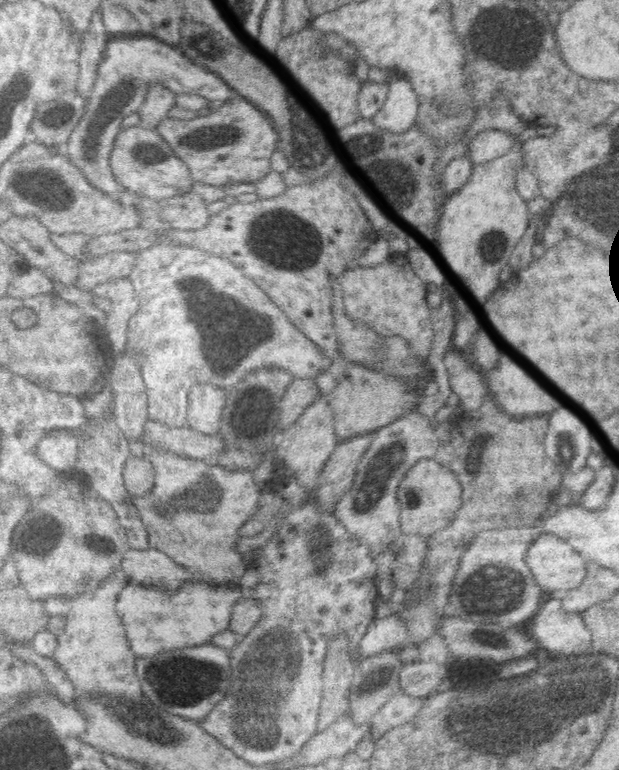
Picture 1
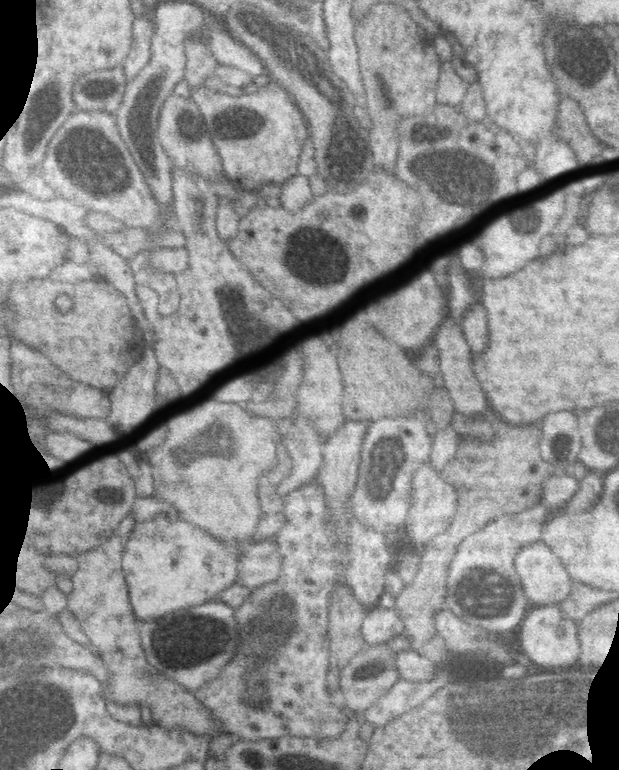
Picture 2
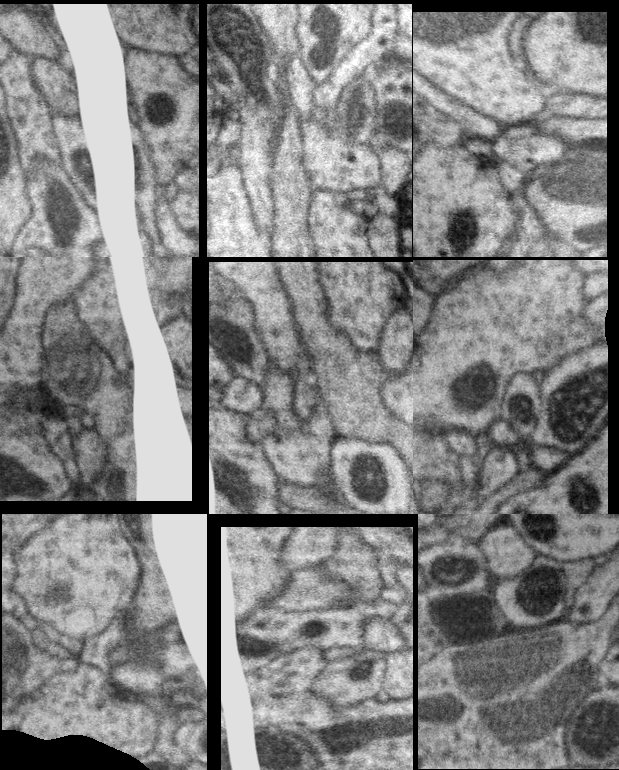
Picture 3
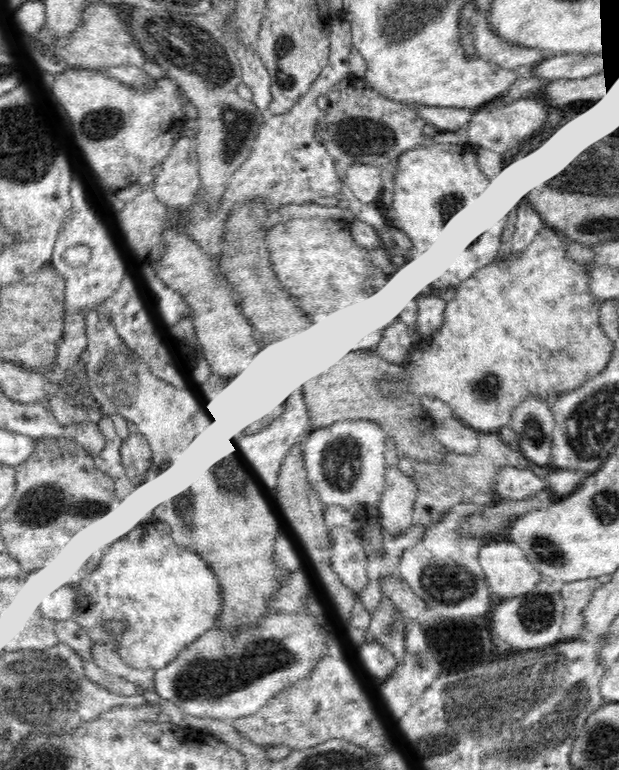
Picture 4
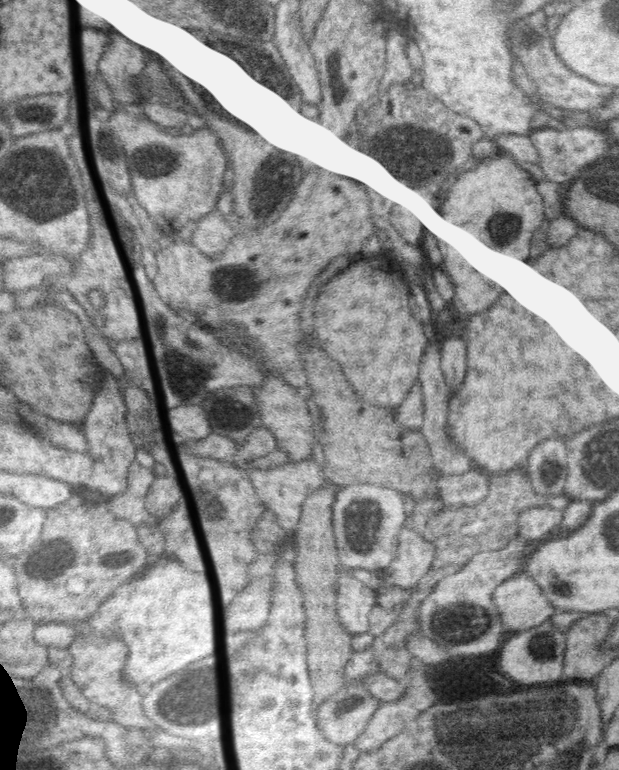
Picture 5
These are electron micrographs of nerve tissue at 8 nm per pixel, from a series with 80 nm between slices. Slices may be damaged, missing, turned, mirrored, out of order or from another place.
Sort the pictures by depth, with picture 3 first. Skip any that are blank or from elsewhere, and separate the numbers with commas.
3, 4, 5, 2, 1

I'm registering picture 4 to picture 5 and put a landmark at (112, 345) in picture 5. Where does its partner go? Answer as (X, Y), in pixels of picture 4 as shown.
(87, 299)

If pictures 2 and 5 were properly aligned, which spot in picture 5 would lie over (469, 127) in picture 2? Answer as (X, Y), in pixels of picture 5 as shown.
(414, 101)

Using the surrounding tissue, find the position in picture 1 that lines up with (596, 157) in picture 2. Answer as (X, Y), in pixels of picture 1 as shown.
(529, 134)

